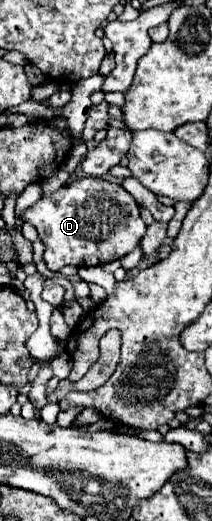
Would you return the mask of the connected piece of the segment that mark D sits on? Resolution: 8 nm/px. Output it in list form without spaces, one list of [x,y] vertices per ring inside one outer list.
[[[81,178],[37,200],[27,208],[23,220],[33,224],[45,242],[47,268],[59,272],[67,264],[101,266],[137,248],[147,230],[139,208],[137,200],[123,186],[103,178]]]

